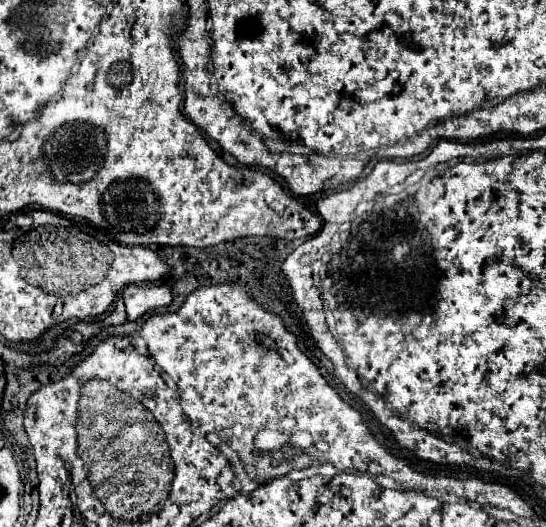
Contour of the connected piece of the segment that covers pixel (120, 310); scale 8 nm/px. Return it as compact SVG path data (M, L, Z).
M122 299L117 300L115 309L116 311L110 313L110 317L104 319L104 325L118 325L126 321L126 310Z

